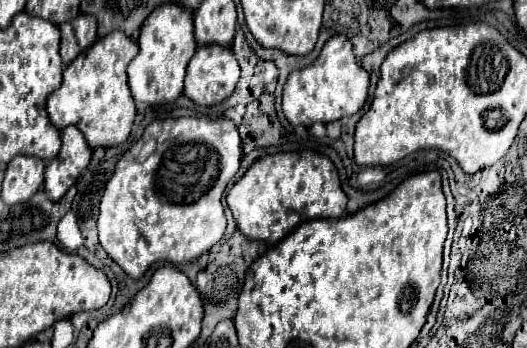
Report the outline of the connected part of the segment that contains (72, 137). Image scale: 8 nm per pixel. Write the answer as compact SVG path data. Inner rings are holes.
M74 126L62 130L62 150L48 162L44 174L44 190L50 200L58 202L68 188L76 182L82 170L90 164L92 148L82 138L82 132Z

